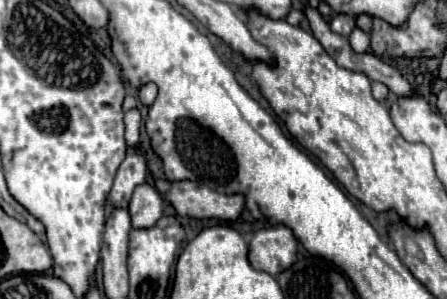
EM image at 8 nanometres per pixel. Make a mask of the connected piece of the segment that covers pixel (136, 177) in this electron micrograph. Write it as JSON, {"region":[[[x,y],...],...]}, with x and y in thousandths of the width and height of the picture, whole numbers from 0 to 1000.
{"region":[[[282,488],[282,528],[264,555],[255,589],[255,622],[237,662],[237,682],[255,696],[282,696],[300,629],[327,609],[331,528],[309,502],[309,488]]]}

